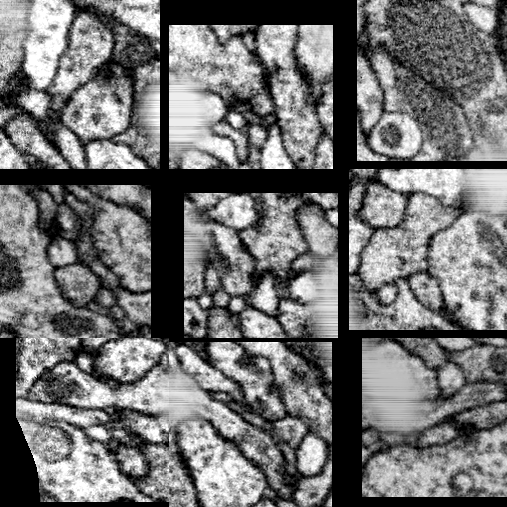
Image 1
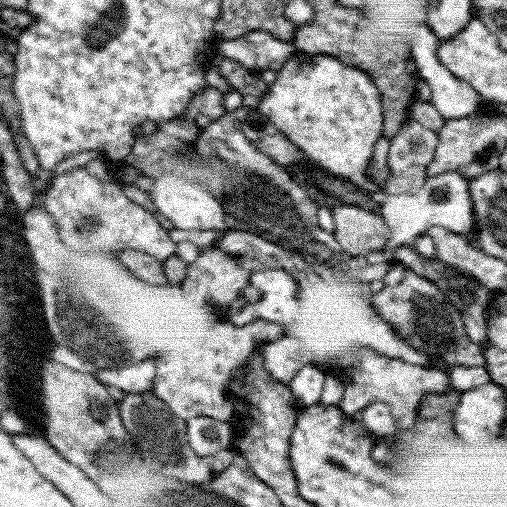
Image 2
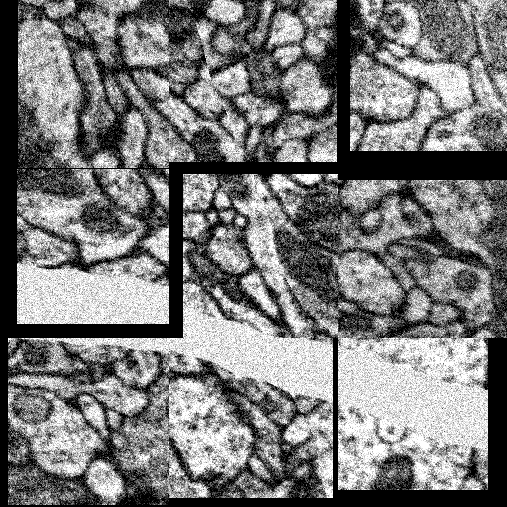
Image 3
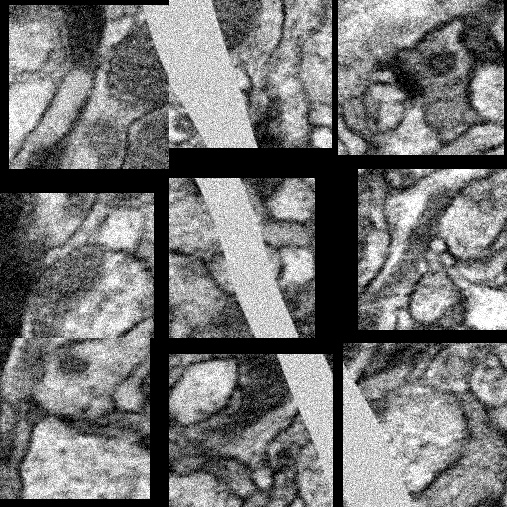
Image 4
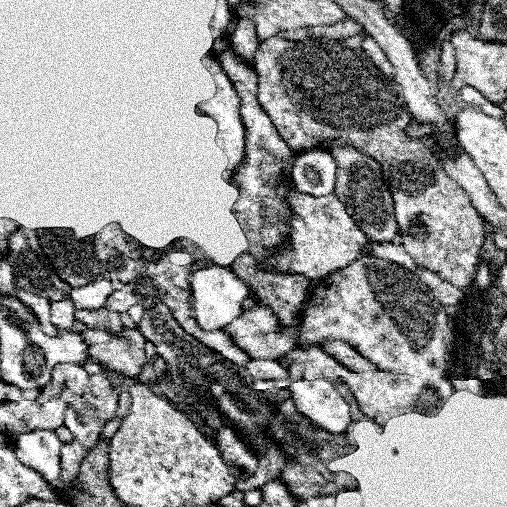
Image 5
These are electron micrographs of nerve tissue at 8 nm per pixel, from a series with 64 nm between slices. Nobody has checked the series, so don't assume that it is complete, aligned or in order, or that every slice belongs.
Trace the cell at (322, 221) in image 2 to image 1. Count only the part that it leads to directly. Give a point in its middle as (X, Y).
(254, 375)

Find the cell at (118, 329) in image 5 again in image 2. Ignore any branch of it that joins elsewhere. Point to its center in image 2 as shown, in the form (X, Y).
(465, 292)

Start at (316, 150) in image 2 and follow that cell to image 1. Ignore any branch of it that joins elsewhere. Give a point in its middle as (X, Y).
(227, 483)

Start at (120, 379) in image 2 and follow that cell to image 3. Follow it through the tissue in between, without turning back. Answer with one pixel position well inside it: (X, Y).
(451, 81)

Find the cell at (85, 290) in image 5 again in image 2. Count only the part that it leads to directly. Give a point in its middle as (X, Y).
(396, 269)

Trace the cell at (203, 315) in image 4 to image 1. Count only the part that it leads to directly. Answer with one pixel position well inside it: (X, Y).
(392, 254)

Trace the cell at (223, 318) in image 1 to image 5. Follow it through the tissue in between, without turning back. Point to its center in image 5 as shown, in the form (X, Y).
(126, 355)

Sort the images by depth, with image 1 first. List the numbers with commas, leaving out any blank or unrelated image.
1, 3, 4, 2, 5

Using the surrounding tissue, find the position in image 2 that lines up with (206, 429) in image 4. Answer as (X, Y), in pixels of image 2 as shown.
(181, 162)

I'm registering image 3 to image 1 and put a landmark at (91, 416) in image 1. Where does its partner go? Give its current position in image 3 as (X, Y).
(72, 388)

